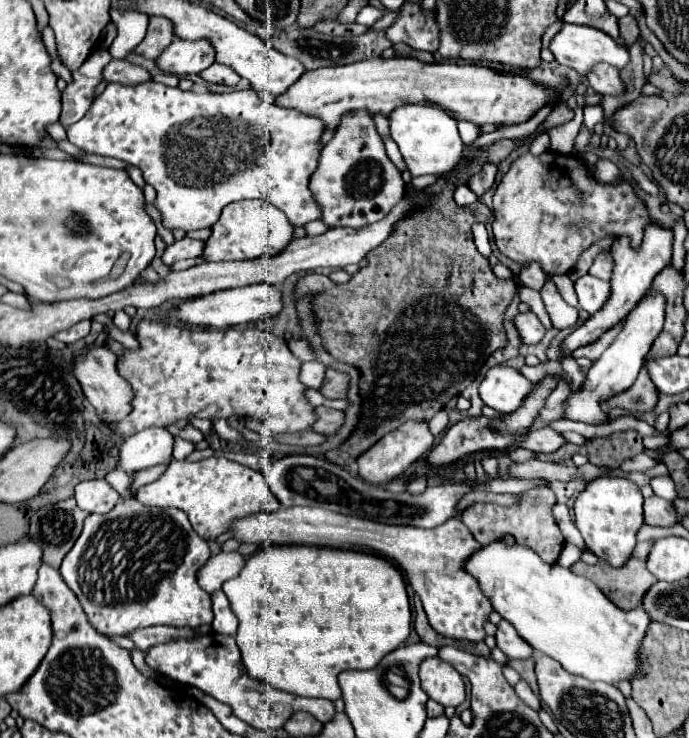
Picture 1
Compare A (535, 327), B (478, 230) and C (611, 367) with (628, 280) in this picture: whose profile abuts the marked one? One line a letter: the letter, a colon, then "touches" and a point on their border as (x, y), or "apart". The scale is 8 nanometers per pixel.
A: apart
B: apart
C: touches (637, 305)

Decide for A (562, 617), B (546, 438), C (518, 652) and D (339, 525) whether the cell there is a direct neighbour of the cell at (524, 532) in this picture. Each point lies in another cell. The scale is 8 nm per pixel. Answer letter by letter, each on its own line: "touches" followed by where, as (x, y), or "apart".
A: touches (536, 553)
B: apart
C: apart
D: touches (470, 531)

